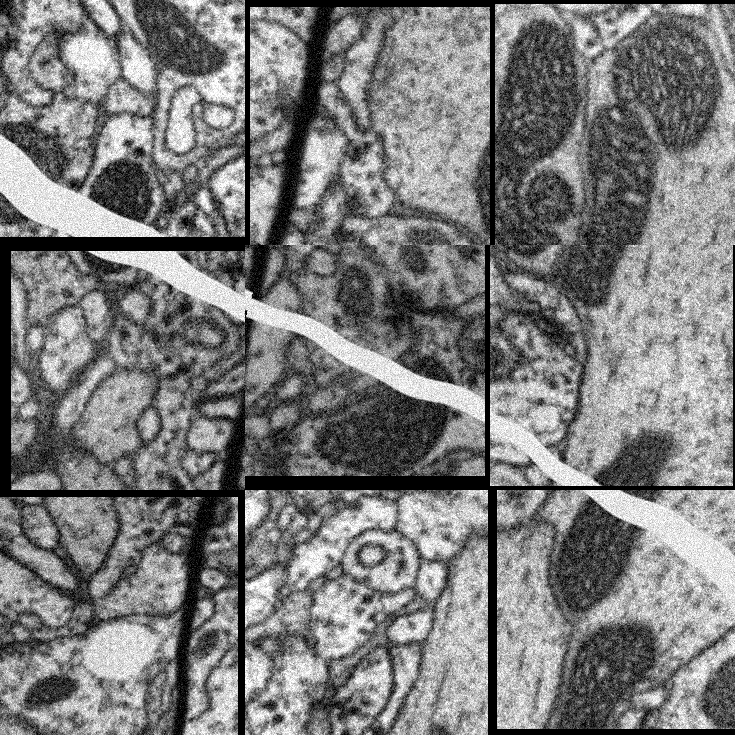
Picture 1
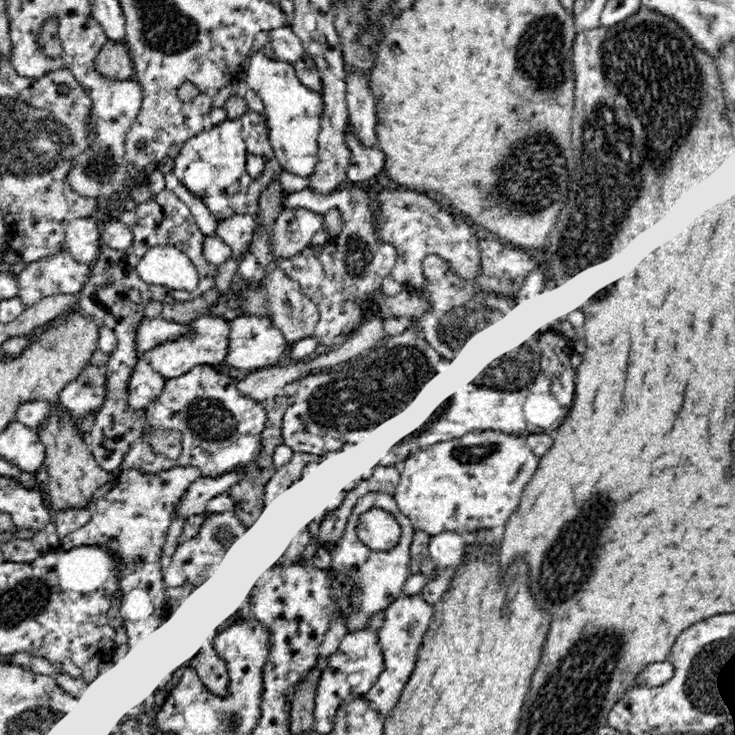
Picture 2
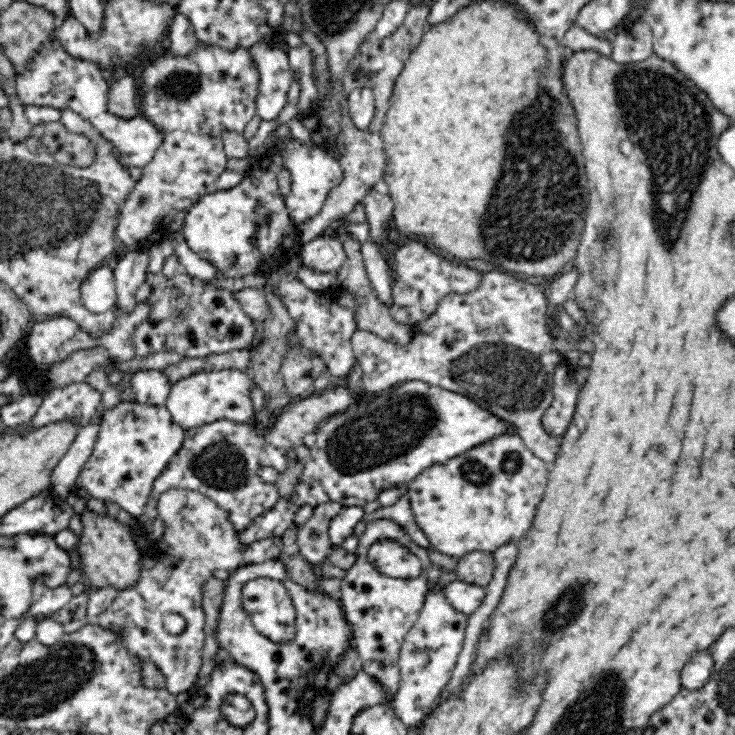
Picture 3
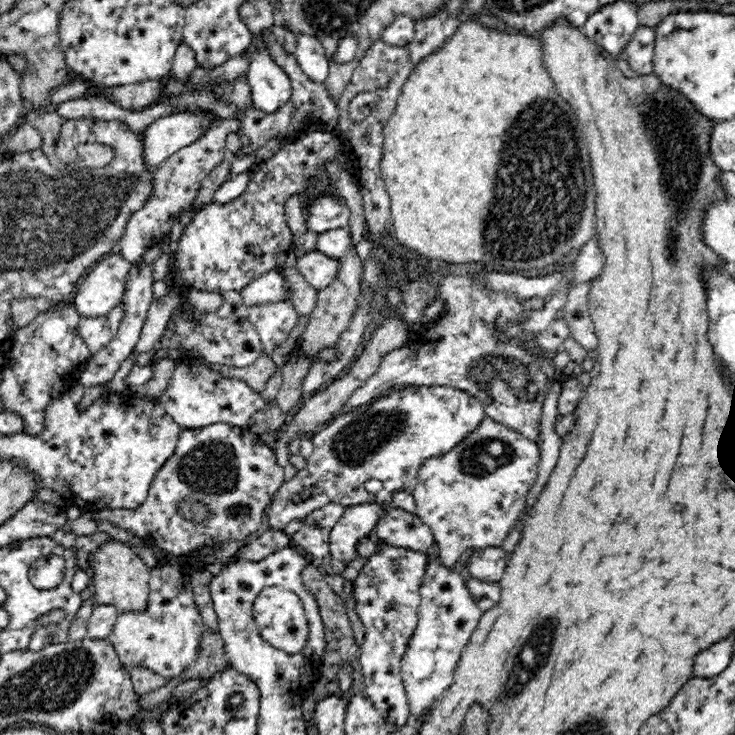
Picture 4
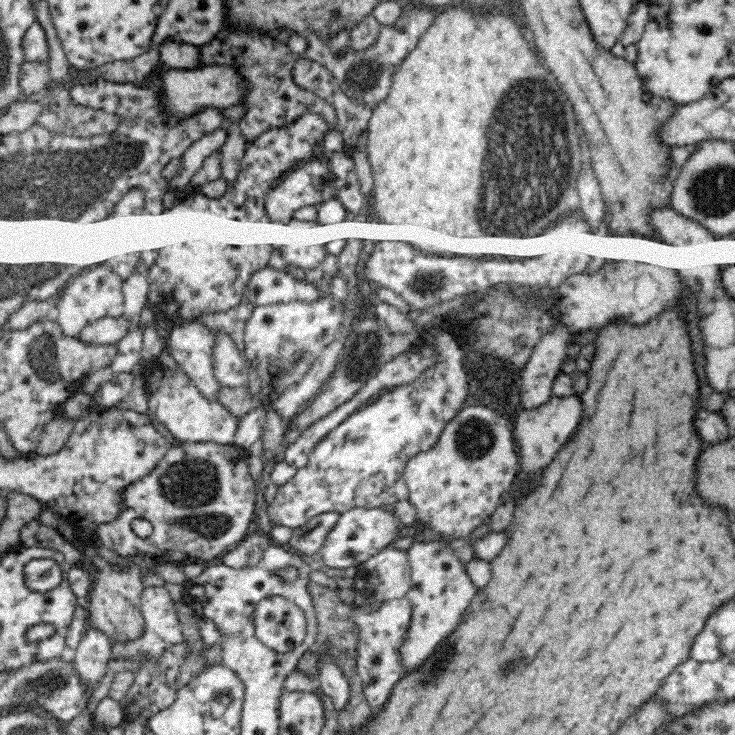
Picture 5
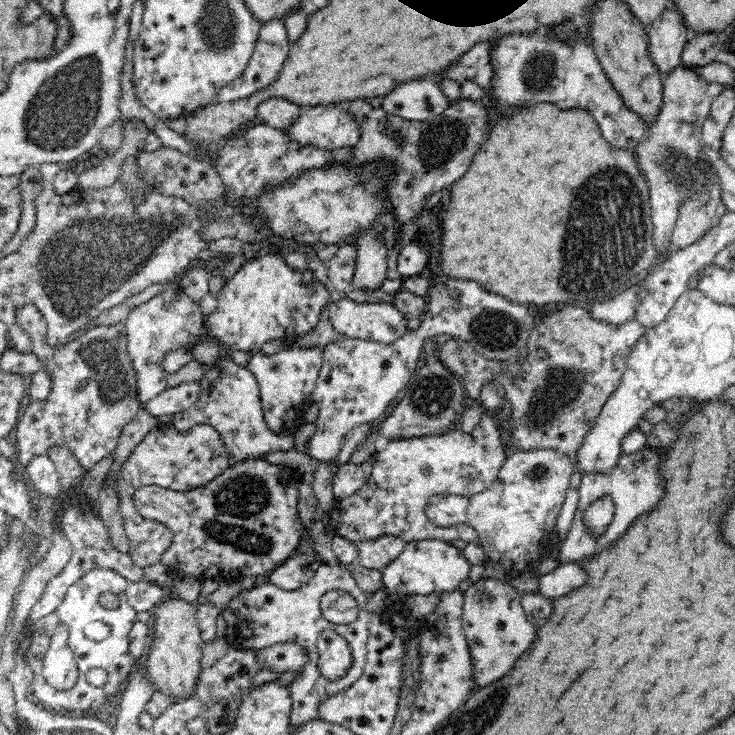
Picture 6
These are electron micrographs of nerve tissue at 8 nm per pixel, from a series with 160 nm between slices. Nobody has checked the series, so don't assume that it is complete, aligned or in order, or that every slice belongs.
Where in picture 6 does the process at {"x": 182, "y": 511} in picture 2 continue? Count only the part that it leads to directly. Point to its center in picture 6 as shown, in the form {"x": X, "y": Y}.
{"x": 410, "y": 472}

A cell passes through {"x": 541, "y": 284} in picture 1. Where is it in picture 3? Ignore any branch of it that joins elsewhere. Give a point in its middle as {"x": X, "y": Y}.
{"x": 493, "y": 345}

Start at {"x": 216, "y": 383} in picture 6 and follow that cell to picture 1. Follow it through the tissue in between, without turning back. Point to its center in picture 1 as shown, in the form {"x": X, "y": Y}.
{"x": 208, "y": 435}

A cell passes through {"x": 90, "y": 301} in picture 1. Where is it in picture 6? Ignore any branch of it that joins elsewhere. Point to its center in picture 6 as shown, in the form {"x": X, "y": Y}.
{"x": 173, "y": 321}

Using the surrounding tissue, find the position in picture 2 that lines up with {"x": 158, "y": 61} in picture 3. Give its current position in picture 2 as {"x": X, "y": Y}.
{"x": 160, "y": 10}

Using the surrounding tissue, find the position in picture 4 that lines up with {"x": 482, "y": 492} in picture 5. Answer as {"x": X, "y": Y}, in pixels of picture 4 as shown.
{"x": 495, "y": 498}

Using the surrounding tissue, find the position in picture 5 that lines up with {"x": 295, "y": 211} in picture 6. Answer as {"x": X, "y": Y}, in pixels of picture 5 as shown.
{"x": 219, "y": 159}

